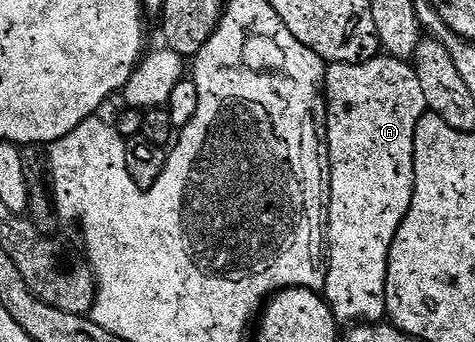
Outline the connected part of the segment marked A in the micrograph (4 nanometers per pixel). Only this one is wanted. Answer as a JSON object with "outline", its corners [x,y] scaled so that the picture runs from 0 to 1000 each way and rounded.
{"outline":[[[794,164],[768,181],[703,181],[688,196],[682,219],[680,281],[686,301],[686,830],[680,842],[682,874],[703,912],[716,947],[792,947],[815,921],[813,901],[813,807],[817,804],[817,751],[821,713],[863,608],[863,585],[872,573],[872,374],[880,374],[880,351],[901,322],[897,281],[888,281],[888,246],[880,246],[874,190],[848,170]]]}

